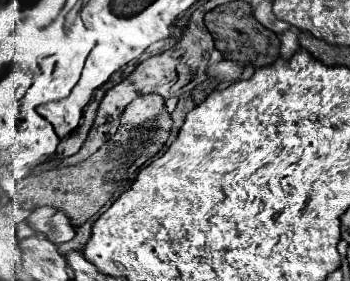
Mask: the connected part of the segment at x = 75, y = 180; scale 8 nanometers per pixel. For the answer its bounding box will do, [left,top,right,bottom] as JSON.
[21,94,173,228]

